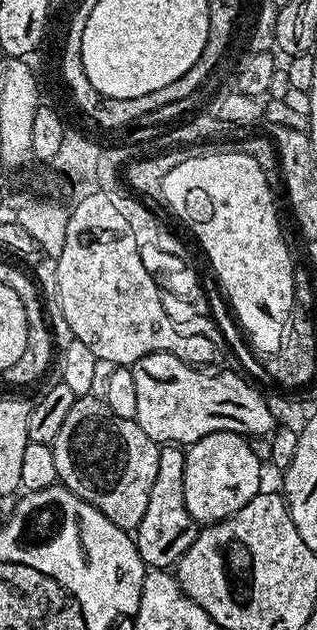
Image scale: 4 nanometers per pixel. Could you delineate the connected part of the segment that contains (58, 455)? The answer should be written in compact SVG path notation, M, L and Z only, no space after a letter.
M78 396L71 407L63 428L52 444L55 451L55 471L57 480L64 488L70 489L79 499L91 503L115 527L126 531L136 531L147 511L147 499L151 499L151 486L155 484L155 474L159 472L159 445L137 426L136 420L120 418L105 405L104 400L88 396Z

